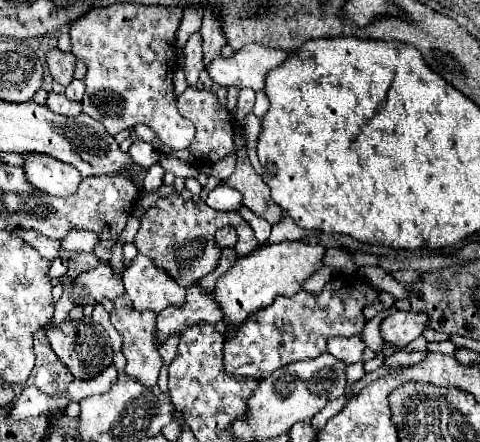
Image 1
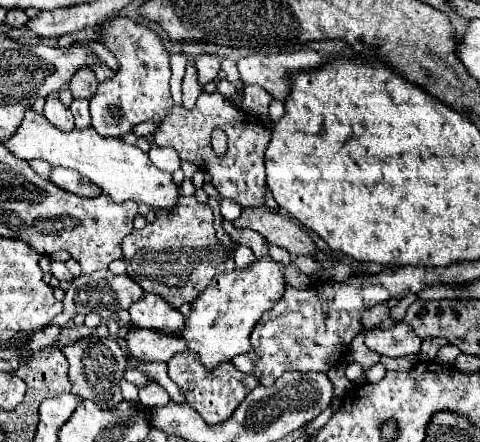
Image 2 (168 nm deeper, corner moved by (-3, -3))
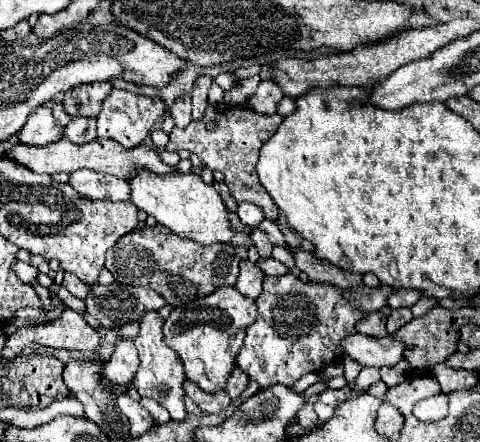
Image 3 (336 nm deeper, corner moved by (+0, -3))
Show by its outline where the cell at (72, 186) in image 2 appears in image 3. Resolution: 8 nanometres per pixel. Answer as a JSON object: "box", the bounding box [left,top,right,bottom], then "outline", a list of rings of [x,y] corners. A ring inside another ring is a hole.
{"box":[70,170,130,200],"outline":[[[76,170],[70,174],[70,186],[80,196],[92,200],[128,200],[130,184],[124,178],[100,174],[94,170]]]}

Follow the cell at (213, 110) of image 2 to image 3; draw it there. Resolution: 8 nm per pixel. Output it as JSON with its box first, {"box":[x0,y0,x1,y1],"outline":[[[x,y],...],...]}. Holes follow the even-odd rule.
{"box":[166,106,284,222],"outline":[[[208,106],[206,114],[200,122],[190,122],[184,130],[172,130],[166,150],[170,150],[170,152],[188,150],[190,154],[196,154],[210,170],[220,170],[224,174],[224,182],[230,188],[230,194],[238,202],[252,202],[252,204],[260,206],[264,210],[264,216],[274,222],[278,218],[278,206],[274,204],[270,194],[264,190],[264,186],[260,186],[260,180],[256,174],[256,162],[258,162],[258,152],[260,152],[262,144],[268,138],[272,138],[272,134],[278,130],[282,120],[284,118],[280,114],[262,116],[244,106],[236,106],[234,112]],[[208,122],[214,122],[216,126],[212,130],[208,130],[206,128]]]}

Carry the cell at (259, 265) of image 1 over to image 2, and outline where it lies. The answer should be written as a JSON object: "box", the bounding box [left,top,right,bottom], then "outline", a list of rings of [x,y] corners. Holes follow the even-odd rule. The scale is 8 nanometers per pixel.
{"box":[183,258,285,368],"outline":[[[257,258],[251,266],[243,270],[233,270],[229,274],[217,274],[207,290],[199,294],[193,302],[191,316],[187,316],[187,328],[183,336],[189,350],[201,356],[207,368],[215,368],[221,362],[229,362],[233,356],[243,354],[251,348],[249,334],[259,318],[281,300],[285,292],[285,264],[271,258]]]}

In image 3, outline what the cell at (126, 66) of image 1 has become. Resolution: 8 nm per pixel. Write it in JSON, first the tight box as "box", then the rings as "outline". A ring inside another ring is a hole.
{"box":[98,90,164,148],"outline":[[[112,90],[112,94],[104,100],[104,106],[98,114],[98,138],[112,138],[120,142],[124,148],[134,148],[142,144],[142,140],[150,134],[158,116],[164,114],[164,102],[140,94],[132,94],[126,90]]]}

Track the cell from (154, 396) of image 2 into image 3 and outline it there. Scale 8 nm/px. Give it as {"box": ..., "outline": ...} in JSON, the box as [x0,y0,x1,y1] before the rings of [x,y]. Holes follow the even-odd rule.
{"box":[140,398,170,426],"outline":[[[142,398],[140,404],[142,404],[144,410],[150,412],[152,420],[154,420],[154,426],[162,426],[162,424],[166,424],[166,422],[170,420],[170,418],[168,418],[168,412],[166,412],[158,402],[152,402],[150,398]]]}

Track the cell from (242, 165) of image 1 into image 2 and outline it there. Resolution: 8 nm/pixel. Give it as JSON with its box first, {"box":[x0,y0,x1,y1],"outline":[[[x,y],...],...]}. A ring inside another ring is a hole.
{"box":[233,206,315,256],"outline":[[[269,206],[259,208],[243,208],[241,216],[233,222],[237,228],[253,228],[269,242],[289,250],[291,256],[311,254],[315,252],[315,244],[309,234],[287,214],[271,210]]]}

